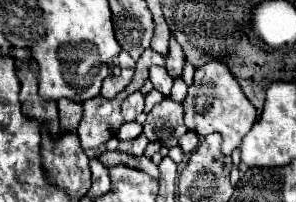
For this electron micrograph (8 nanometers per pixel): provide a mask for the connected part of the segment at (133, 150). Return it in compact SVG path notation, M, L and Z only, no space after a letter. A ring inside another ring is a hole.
M139 135L137 139L131 139L131 141L119 141L117 149L123 153L129 153L129 155L143 155L147 143L149 143L149 139L145 135Z

